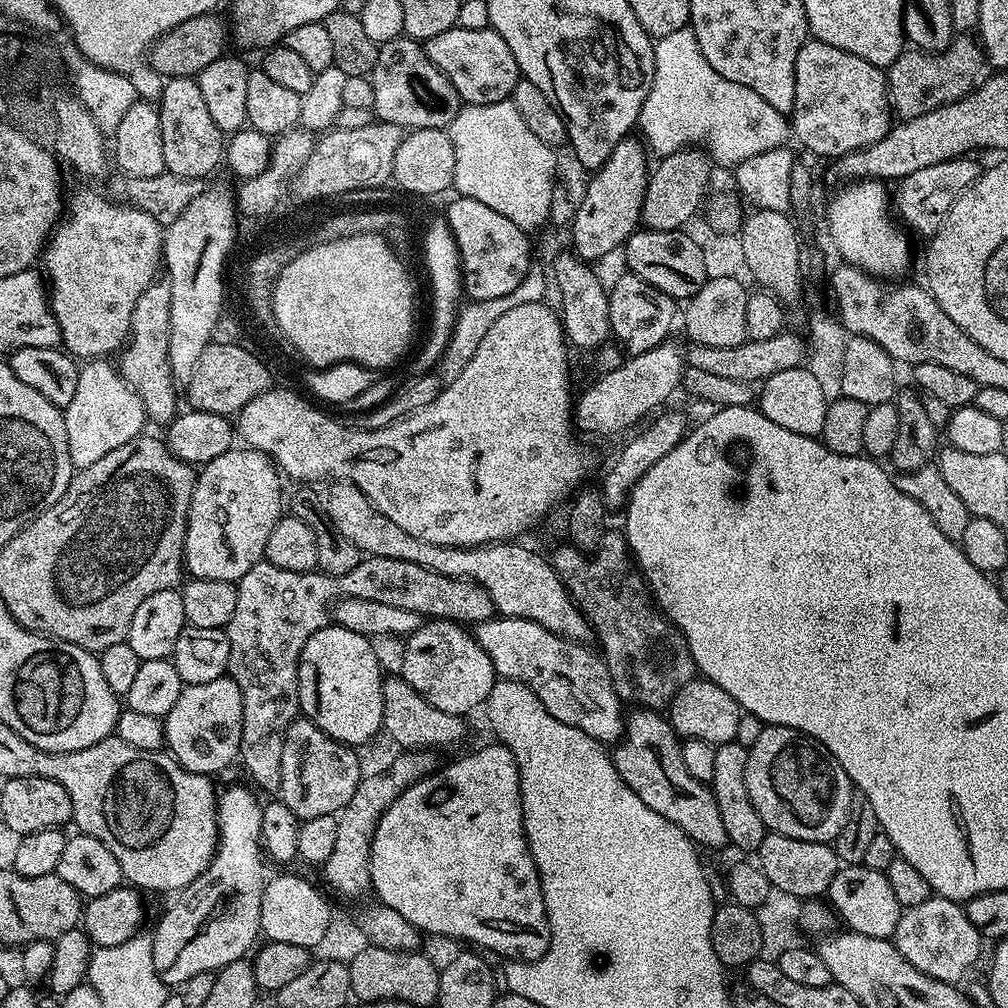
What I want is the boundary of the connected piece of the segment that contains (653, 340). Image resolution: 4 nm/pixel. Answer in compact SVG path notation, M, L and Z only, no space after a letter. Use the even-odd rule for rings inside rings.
M623 274L607 289L609 302L609 326L615 343L628 356L637 356L651 348L657 348L669 339L668 331L678 320L678 304L672 297L662 294L650 282L631 274Z

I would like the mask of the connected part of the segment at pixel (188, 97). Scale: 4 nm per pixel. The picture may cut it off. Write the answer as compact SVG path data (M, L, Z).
M174 76L164 81L164 89L158 101L162 122L162 154L166 157L166 170L187 180L205 178L216 167L221 167L226 147L225 133L214 126L210 109L202 99L191 76Z

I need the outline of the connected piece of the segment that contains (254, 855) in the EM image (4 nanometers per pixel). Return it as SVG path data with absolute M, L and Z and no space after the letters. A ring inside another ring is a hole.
M232 784L225 792L223 789L219 793L216 802L216 821L220 827L220 842L216 845L216 857L202 875L194 878L194 882L190 882L190 886L173 899L177 900L173 902L172 908L165 910L164 917L157 922L156 932L151 933L154 970L158 970L158 978L166 985L182 986L190 978L194 978L194 974L217 973L230 962L245 959L249 955L248 947L255 942L256 936L261 935L260 911L266 883L266 875L264 876L266 856L260 842L262 804L261 801L256 801L257 793L251 787L248 788Z

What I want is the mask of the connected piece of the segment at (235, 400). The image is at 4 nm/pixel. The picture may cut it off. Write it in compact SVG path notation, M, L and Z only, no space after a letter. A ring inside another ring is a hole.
M215 342L206 346L198 357L198 367L194 378L186 386L189 409L209 412L219 416L235 417L258 394L262 394L273 383L273 373L267 363L263 364L255 351L242 346L218 345Z

